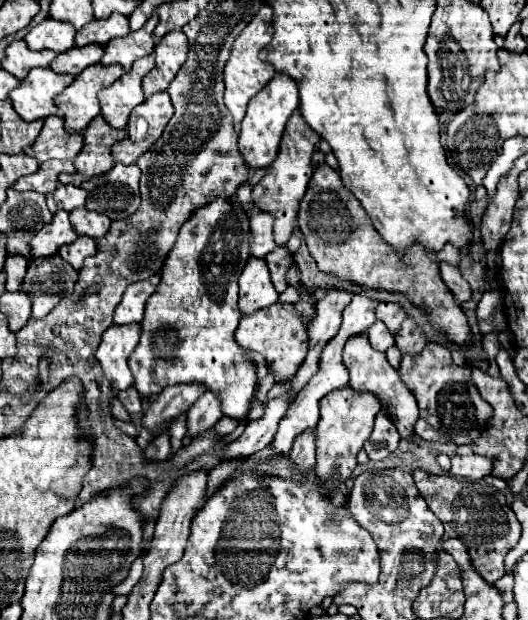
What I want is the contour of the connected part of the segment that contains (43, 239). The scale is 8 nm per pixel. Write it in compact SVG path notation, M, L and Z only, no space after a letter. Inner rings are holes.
M57 211L53 215L53 221L43 225L43 229L39 233L35 233L35 237L31 239L31 243L29 243L31 257L51 257L59 251L61 245L69 245L75 239L77 237L71 229L69 213Z

